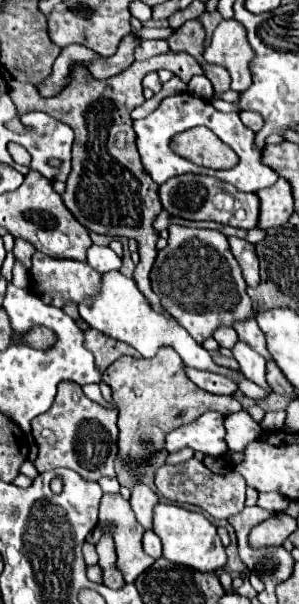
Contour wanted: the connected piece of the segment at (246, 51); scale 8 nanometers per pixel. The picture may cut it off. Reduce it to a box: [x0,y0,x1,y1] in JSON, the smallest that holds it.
[203,20,253,92]

